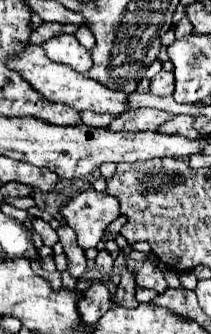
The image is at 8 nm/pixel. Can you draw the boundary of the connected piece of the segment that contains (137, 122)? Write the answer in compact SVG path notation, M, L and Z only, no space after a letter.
M137 108L137 110L131 110L131 122L123 130L131 130L131 132L133 130L137 132L157 130L163 122L167 122L167 118L171 118L169 112L155 110L155 108Z

